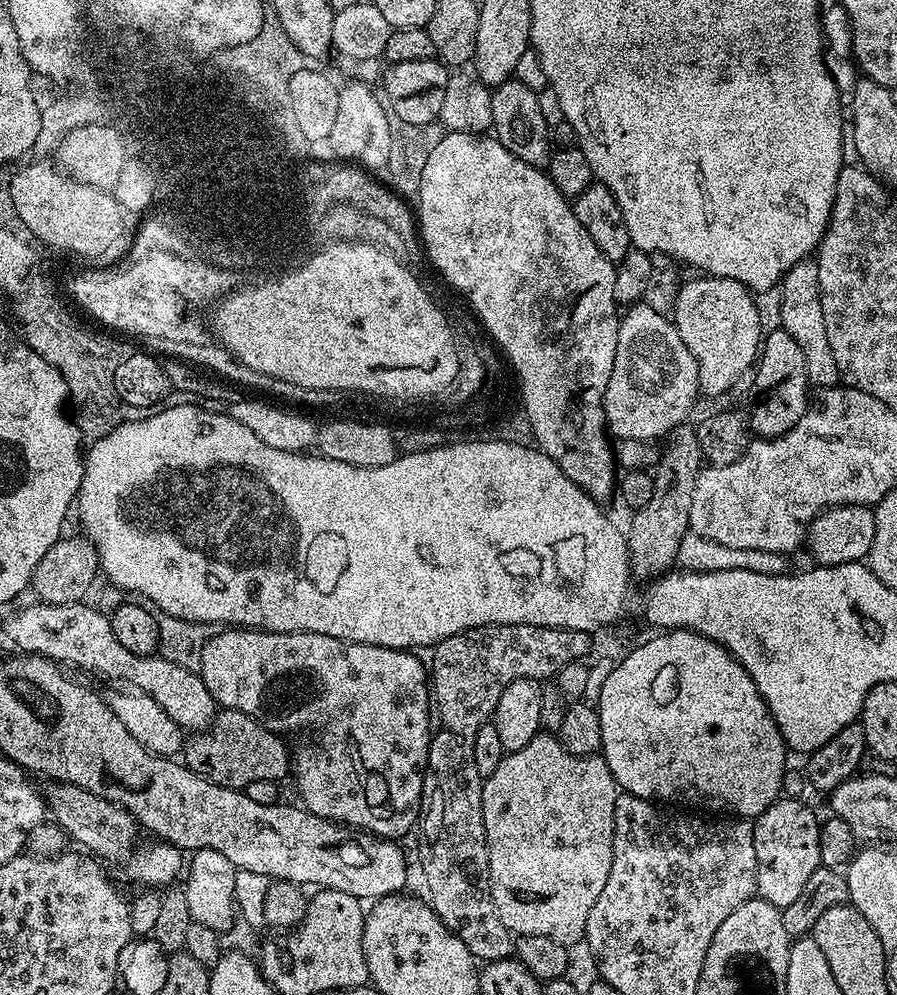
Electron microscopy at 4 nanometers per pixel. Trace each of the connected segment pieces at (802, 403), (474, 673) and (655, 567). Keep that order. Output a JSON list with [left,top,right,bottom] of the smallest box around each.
[[750,327,810,438],[418,624,590,962],[626,423,706,582]]

